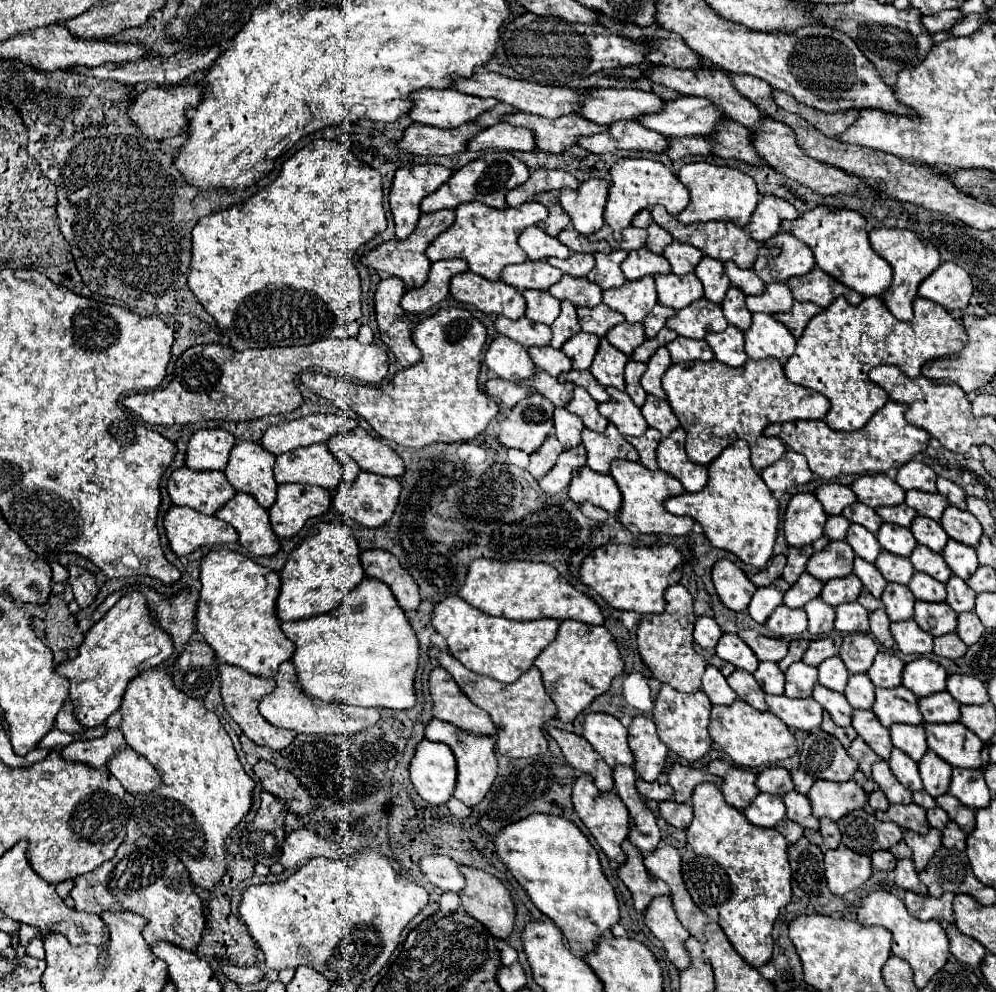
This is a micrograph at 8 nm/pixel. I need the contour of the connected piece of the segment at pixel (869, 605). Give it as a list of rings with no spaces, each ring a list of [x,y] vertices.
[[[865,587],[861,589],[861,593],[859,593],[859,599],[857,599],[867,611],[875,611],[875,609],[885,609],[883,607],[883,601],[881,599],[875,599]]]

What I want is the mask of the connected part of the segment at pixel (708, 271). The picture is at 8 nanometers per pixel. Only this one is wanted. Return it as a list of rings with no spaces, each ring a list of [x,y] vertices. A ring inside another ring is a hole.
[[[703,257],[701,263],[695,267],[695,275],[701,279],[705,287],[705,297],[713,303],[721,303],[727,289],[731,287],[731,281],[725,275],[723,263],[711,257]]]

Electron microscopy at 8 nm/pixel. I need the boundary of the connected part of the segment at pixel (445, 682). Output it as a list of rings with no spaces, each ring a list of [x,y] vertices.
[[[435,667],[431,671],[429,691],[433,697],[433,715],[437,719],[453,723],[475,735],[495,735],[497,729],[489,715],[457,689],[457,683],[445,669]]]

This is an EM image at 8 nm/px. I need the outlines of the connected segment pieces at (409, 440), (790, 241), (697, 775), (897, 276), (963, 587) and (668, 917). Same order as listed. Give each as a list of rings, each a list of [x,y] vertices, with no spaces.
[[[447,307],[423,319],[413,331],[413,341],[423,349],[423,359],[409,369],[397,371],[385,387],[359,385],[349,379],[309,371],[301,375],[301,383],[339,409],[353,409],[359,417],[367,419],[381,437],[395,441],[397,445],[419,449],[435,441],[471,441],[485,431],[489,421],[499,413],[499,405],[481,393],[477,385],[481,369],[479,355],[485,345],[485,337],[485,325],[473,317],[471,311]]]
[[[785,231],[767,239],[765,245],[779,247],[781,253],[777,257],[757,257],[753,269],[763,283],[787,281],[789,277],[805,275],[815,267],[815,257],[811,249]]]
[[[679,763],[669,769],[669,785],[675,789],[675,801],[679,803],[689,803],[693,789],[705,781],[711,781],[721,787],[721,777],[711,775],[707,769],[693,769]]]
[[[879,227],[869,231],[869,241],[871,247],[877,255],[881,255],[893,269],[893,281],[891,287],[883,293],[883,301],[889,307],[889,311],[901,319],[901,321],[911,321],[913,319],[913,301],[917,297],[917,287],[923,279],[927,279],[939,265],[939,253],[933,245],[925,245],[923,237],[915,231],[909,229],[889,229],[889,227]]]
[[[951,575],[951,579],[947,581],[947,603],[951,605],[953,611],[957,611],[957,613],[973,611],[975,597],[977,597],[977,593],[973,589],[969,589],[969,585],[963,579]]]
[[[663,895],[653,899],[643,919],[645,925],[653,931],[653,935],[663,943],[671,963],[677,969],[687,969],[689,953],[685,949],[685,941],[691,937],[691,933],[681,925],[681,921],[677,921],[677,913],[673,909],[671,897]]]

